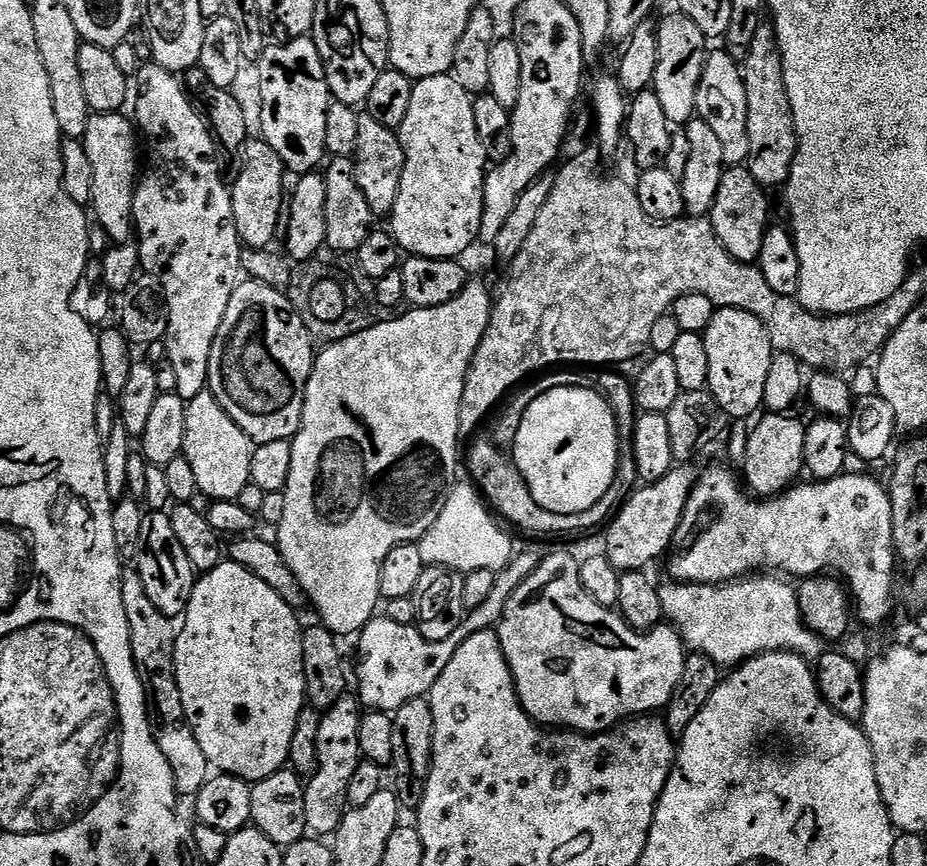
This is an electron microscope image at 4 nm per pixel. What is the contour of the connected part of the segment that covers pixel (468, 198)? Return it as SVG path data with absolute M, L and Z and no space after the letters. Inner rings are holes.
M451 74L443 76L431 76L425 80L415 81L412 85L412 93L410 94L410 104L406 106L406 116L402 118L398 129L400 138L400 146L404 151L404 168L400 172L400 188L396 191L396 201L390 211L390 219L392 218L392 228L390 227L390 235L396 241L397 249L403 250L405 253L414 256L425 256L426 258L434 258L435 260L453 260L466 247L474 243L474 214L478 205L481 203L481 189L484 186L486 175L486 144L481 140L478 130L476 129L476 109L474 107L473 97L462 86L458 86L458 82Z

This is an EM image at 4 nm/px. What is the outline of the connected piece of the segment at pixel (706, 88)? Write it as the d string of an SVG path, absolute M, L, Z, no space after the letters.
M709 51L703 57L700 80L696 86L695 115L714 130L718 142L722 142L722 158L725 165L740 166L748 159L748 131L746 130L746 92L741 69L727 56L729 53Z

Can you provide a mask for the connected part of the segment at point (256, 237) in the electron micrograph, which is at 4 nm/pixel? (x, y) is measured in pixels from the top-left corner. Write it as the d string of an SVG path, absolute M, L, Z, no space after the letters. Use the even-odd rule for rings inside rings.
M249 138L244 141L242 157L244 165L240 168L240 173L236 176L236 181L231 181L230 195L232 198L232 219L231 227L240 235L241 245L244 248L268 248L271 245L272 235L276 232L276 199L280 196L280 187L284 184L286 169L284 164L274 154L274 150L263 138Z

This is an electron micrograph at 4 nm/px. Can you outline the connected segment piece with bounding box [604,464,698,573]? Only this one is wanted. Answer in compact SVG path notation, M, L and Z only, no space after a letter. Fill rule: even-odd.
M680 464L670 468L658 480L635 489L617 509L604 536L604 555L617 572L641 571L660 552L665 553L669 549L683 516L685 503L696 483L698 472L692 466Z

